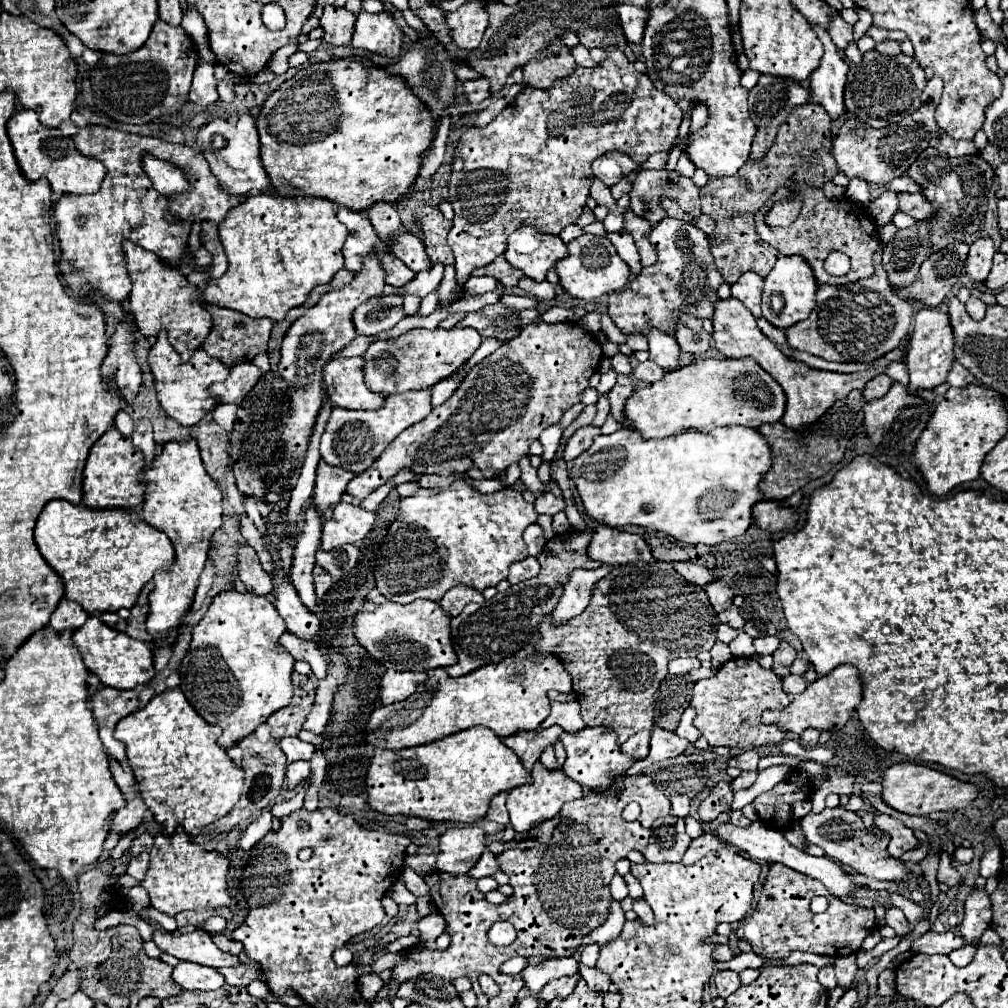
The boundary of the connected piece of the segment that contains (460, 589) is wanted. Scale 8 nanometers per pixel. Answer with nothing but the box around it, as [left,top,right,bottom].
[440,586,485,618]

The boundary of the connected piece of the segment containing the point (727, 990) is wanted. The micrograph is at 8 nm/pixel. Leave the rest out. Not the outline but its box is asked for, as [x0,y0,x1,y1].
[714,970,740,998]

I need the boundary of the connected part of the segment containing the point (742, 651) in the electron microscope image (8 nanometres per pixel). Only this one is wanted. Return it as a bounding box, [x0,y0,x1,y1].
[730,632,754,656]

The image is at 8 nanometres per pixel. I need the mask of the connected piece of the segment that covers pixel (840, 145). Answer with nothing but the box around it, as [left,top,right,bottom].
[832,76,980,184]

